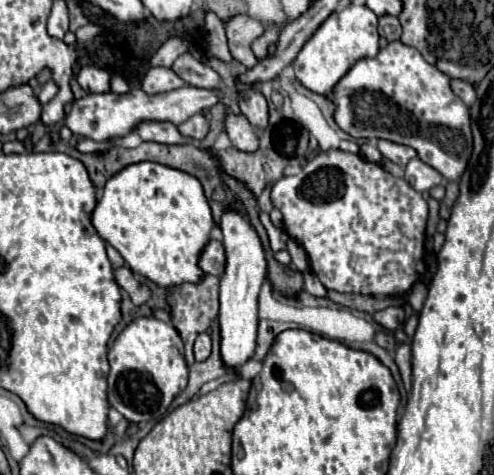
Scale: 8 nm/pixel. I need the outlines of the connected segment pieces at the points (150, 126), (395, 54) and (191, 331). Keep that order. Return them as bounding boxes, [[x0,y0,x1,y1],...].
[[135,121,183,143],[331,41,473,181],[169,275,219,365]]

